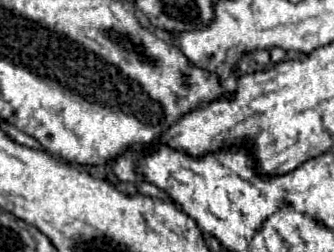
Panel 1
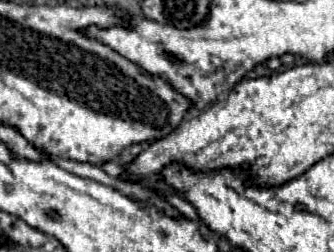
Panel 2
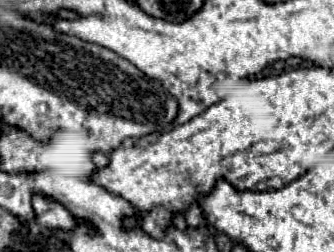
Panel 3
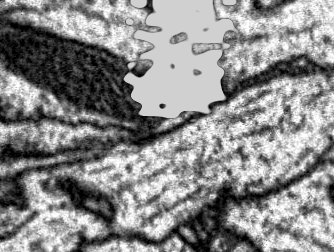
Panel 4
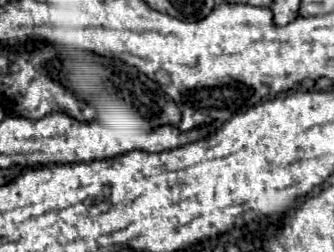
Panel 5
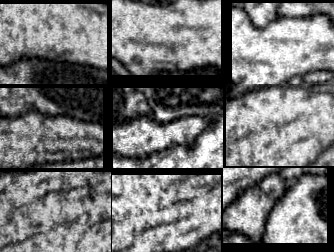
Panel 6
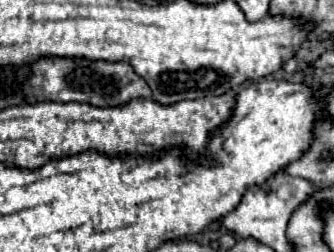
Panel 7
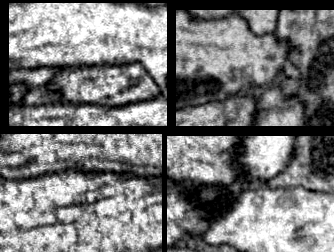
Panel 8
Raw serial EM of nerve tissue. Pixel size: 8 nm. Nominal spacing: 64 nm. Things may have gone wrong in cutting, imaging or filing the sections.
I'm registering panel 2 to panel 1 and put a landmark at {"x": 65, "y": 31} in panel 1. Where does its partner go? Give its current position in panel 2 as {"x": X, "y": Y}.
{"x": 71, "y": 40}

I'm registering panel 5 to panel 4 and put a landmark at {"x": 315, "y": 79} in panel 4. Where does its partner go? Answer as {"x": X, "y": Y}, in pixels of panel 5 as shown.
{"x": 333, "y": 96}

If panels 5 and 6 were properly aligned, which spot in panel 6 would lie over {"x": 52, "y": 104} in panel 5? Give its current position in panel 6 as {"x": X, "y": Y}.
{"x": 21, "y": 108}

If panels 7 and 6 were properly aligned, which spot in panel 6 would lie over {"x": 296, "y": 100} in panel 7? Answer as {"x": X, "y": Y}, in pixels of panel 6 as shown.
{"x": 294, "y": 108}

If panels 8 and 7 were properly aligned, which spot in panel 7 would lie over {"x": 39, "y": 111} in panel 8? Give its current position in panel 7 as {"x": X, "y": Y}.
{"x": 31, "y": 108}

